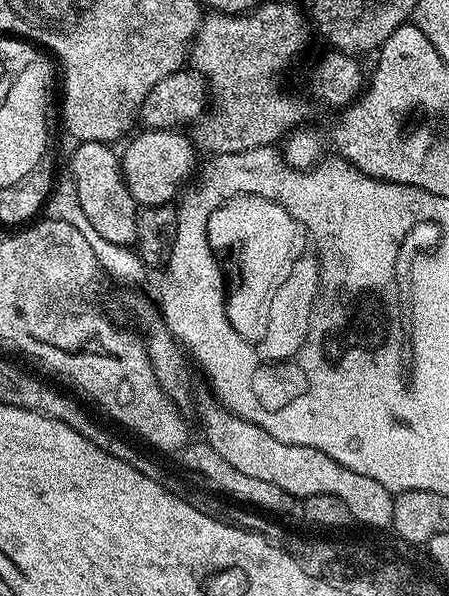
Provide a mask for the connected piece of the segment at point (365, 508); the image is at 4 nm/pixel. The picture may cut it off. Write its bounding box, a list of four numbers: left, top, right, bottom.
[197,396,395,530]

